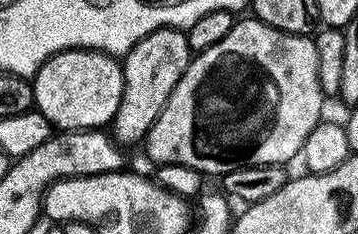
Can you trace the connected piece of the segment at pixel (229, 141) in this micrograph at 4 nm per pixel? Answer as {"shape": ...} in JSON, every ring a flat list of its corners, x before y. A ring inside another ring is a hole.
{"shape":[[249,17,245,23,244,20,237,22,236,28,230,33,230,37,218,41,218,45,214,45,214,49,201,51,193,58,190,69,186,69,186,77,182,77,182,81,178,81,178,89,174,89,166,109,162,109,162,117,158,117,154,129,149,133,146,148,148,147,149,157,160,167,182,165,200,172,205,177,211,177,211,175,223,177,245,169,288,165,295,155,297,158,303,152,310,133,314,133,314,129,325,118,324,102,326,102,326,96,322,89,322,81,318,81,318,49,316,48,315,38,287,35,270,25,266,25,261,19]]}

